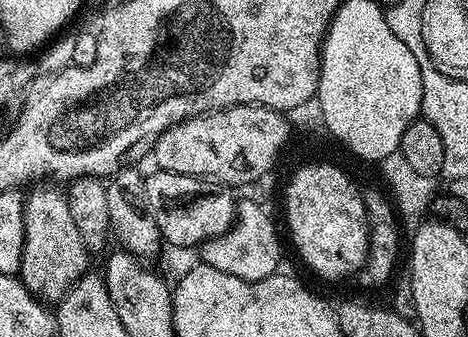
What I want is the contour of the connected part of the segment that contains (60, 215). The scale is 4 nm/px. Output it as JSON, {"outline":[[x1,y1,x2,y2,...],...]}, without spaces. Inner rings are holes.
{"outline":[[34,186,30,190,34,191,24,196,21,209,25,240,19,278,21,284,46,305,61,302,71,285,75,285,75,281,90,270,91,259,91,253,83,245,83,237,79,237,79,229,75,229,75,221,71,218,71,209,67,209,64,194,53,187,56,186]]}

